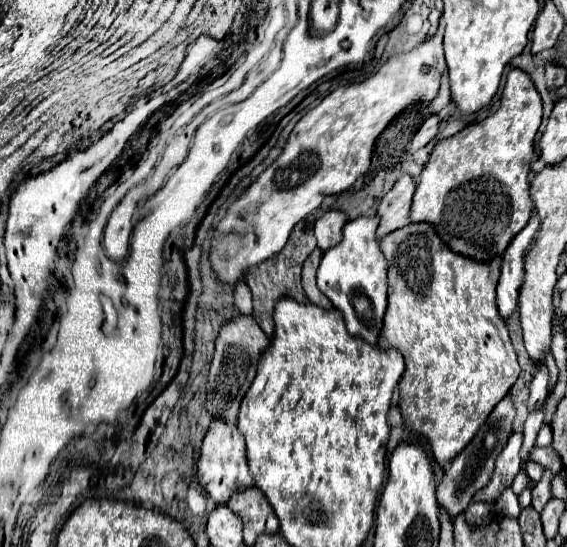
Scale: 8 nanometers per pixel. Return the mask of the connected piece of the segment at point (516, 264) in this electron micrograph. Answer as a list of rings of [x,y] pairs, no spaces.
[[[533,213],[529,223],[513,237],[513,241],[503,253],[501,277],[497,285],[497,307],[503,319],[509,319],[509,315],[517,307],[519,287],[523,283],[523,257],[539,227],[541,227],[541,219],[537,213]]]

